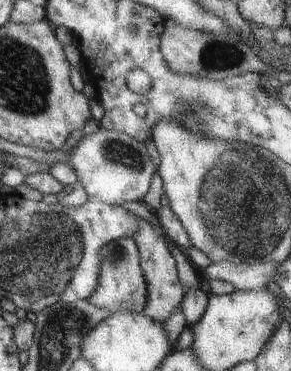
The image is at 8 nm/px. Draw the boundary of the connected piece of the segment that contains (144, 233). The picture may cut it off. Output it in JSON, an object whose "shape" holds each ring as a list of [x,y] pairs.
{"shape":[[[142,218],[139,219],[138,231],[133,236],[140,251],[141,269],[148,285],[147,301],[141,313],[160,322],[165,322],[177,307],[180,307],[184,296],[183,285],[177,276],[177,265],[173,255],[167,249],[165,236],[162,231],[156,231],[153,225]]]}

